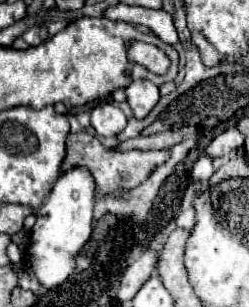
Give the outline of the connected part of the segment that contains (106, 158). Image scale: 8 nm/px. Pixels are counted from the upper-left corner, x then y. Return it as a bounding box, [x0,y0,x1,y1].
[62,131,170,193]

